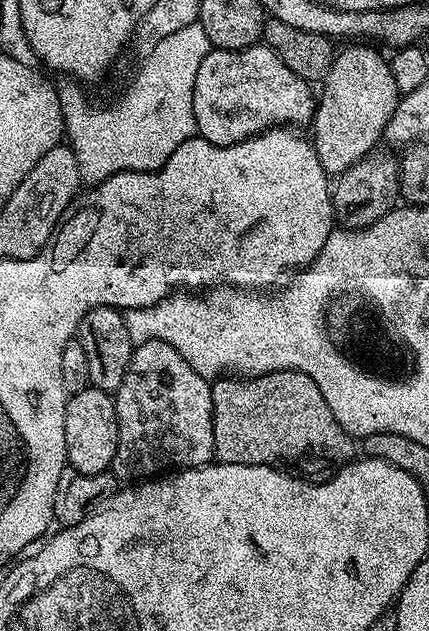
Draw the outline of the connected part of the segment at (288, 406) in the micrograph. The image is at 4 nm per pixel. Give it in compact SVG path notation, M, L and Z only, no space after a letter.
M271 371L265 375L215 380L212 383L212 424L215 458L222 463L249 463L287 469L304 477L320 477L343 467L354 455L353 436L346 434L342 425L338 425L318 385L301 371Z

